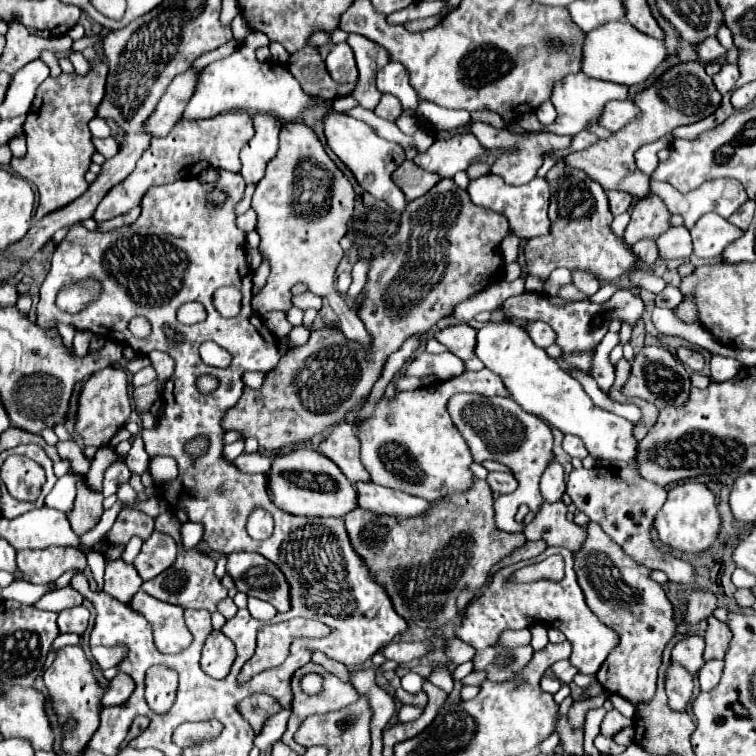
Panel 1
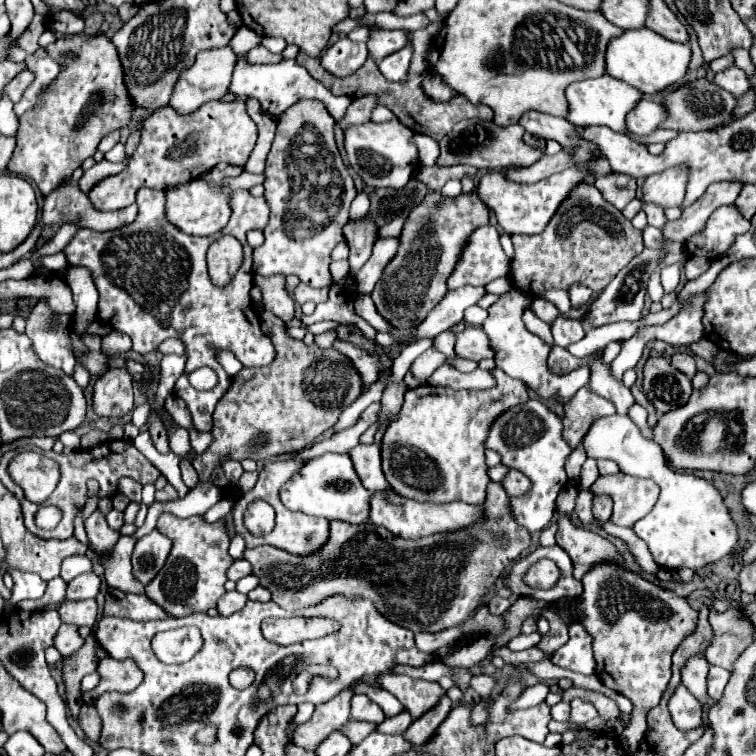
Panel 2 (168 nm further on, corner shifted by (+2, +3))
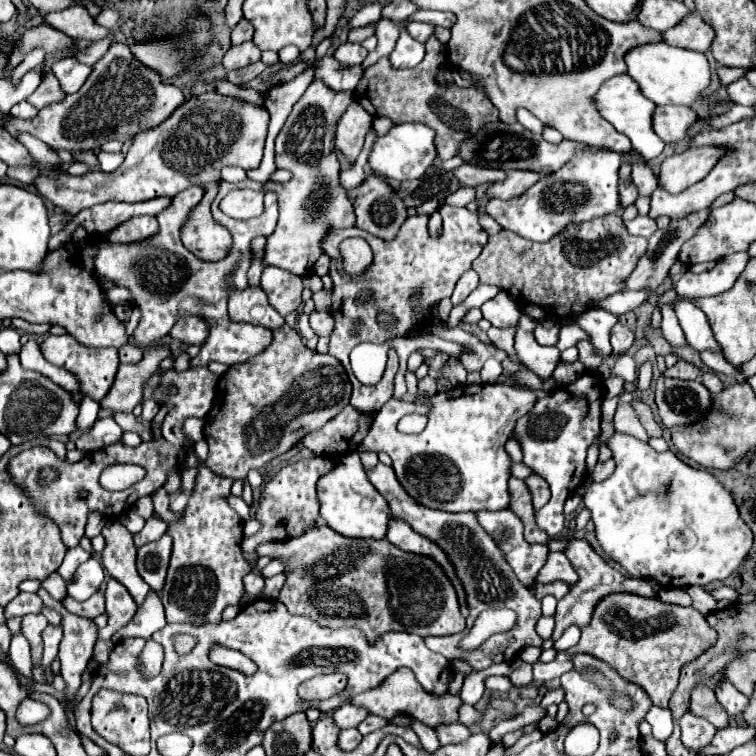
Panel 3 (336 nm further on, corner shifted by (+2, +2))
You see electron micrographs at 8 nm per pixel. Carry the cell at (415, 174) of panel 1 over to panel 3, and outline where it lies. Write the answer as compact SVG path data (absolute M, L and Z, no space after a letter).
M460 165L452 173L460 185L470 185L470 187L476 187L482 183L496 183L506 177L506 173L500 169L480 169L476 165Z

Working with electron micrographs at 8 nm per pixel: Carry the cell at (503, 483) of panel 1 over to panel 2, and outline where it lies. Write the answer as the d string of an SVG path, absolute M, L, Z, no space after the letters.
M510 470L508 476L504 478L502 486L506 488L508 496L512 498L512 496L524 496L524 494L528 494L530 488L532 488L532 482L530 482L522 472L518 472L518 470Z

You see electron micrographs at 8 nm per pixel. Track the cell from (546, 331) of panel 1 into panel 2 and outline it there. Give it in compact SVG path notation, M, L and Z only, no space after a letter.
M556 316L556 320L552 322L552 336L554 336L554 344L566 348L568 344L584 338L582 322L572 320L572 318L564 318L564 316Z

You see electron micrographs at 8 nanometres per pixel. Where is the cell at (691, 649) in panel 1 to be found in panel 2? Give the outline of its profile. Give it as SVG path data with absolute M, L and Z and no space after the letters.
M692 656L688 664L682 668L682 682L688 688L688 692L700 700L700 704L710 702L708 686L706 686L708 666L710 664L704 660L704 656Z

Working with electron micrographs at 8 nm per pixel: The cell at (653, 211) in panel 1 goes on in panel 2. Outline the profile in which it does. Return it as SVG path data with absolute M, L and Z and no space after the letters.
M666 168L660 174L652 174L646 178L642 188L642 198L646 202L658 202L662 208L674 208L680 206L684 200L688 184L688 168Z

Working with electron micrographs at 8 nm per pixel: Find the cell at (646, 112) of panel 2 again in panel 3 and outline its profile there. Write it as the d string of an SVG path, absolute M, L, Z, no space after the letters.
M684 105L656 107L652 115L652 129L664 143L684 141L688 127L696 121L696 113Z

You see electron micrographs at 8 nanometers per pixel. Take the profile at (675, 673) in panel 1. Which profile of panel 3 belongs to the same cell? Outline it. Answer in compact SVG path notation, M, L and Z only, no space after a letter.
M686 711L680 719L682 727L682 743L694 751L708 745L716 733L716 727L708 723L704 717L696 717L692 711Z

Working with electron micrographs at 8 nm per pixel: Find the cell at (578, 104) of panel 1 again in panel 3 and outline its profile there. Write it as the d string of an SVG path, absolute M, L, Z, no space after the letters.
M616 75L608 81L604 81L598 89L598 93L592 97L592 103L594 107L598 109L598 113L620 133L624 133L632 147L644 155L646 161L658 157L664 149L664 143L652 133L652 111L656 107L656 103L652 103L648 97L642 95L640 87L636 85L636 81L632 81L632 77L628 75Z

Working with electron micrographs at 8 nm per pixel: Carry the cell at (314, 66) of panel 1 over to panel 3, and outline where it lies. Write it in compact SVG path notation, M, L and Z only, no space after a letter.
M436 37L426 41L426 57L420 65L412 69L392 69L388 59L380 59L374 65L366 67L362 79L354 91L354 97L370 115L390 117L396 125L400 123L424 123L436 131L436 151L440 159L450 159L456 155L458 143L468 137L468 133L476 133L482 125L490 121L498 121L496 107L488 101L488 97L478 89L462 89L452 85L452 89L440 89L436 85L436 69L442 65L444 45Z

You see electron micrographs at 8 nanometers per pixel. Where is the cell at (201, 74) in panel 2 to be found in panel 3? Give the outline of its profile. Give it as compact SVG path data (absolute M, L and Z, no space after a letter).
M246 41L242 45L232 45L224 55L224 71L230 73L234 69L242 69L250 63L256 63L260 59L260 53L262 51L252 41Z

